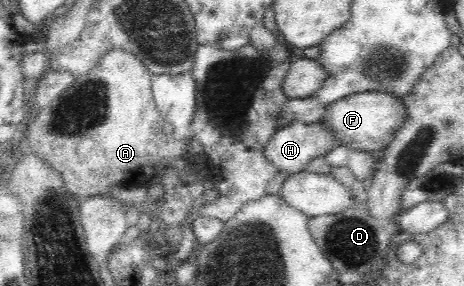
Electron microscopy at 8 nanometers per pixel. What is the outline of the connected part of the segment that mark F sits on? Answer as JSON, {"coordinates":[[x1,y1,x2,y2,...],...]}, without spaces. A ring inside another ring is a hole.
{"coordinates":[[378,91,348,95,326,106,321,123,336,137,339,145,352,150,381,154,404,125,406,107,402,99]]}

